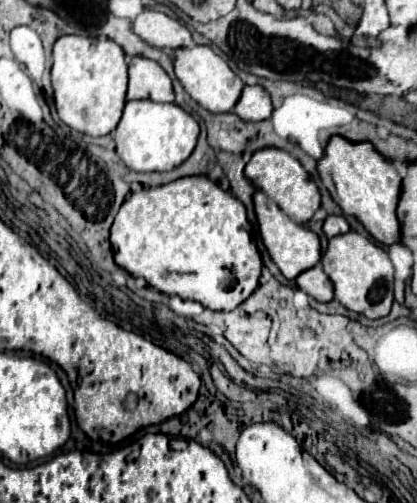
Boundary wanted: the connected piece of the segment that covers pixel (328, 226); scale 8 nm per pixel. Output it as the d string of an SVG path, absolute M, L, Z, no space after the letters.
M328 215L324 221L324 233L326 237L336 237L342 233L348 233L350 225L346 223L346 219L342 215Z

